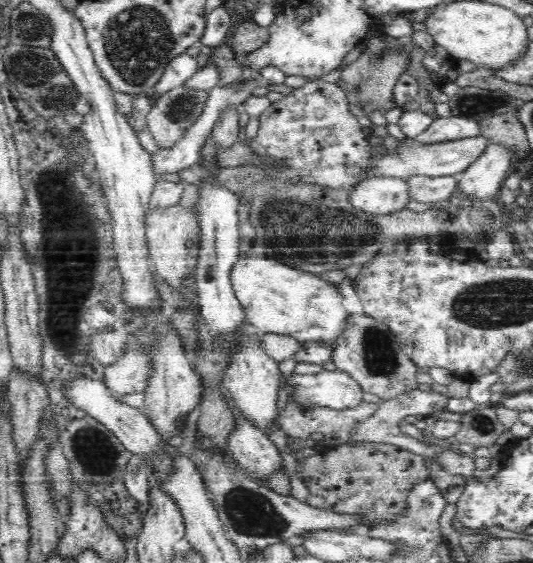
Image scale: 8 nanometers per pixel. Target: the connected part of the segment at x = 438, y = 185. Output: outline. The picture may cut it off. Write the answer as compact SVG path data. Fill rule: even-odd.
M413 174L409 177L411 198L419 205L433 206L433 203L449 200L459 177L427 177Z

